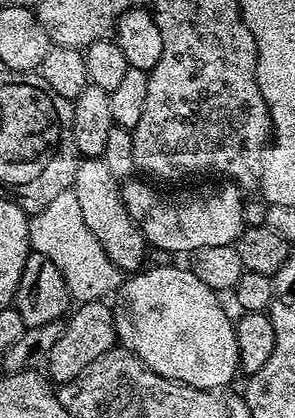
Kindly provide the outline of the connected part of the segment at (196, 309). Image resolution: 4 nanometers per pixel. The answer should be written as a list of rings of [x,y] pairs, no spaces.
[[[190,268],[183,270],[150,270],[144,269],[128,277],[119,287],[113,298],[115,312],[115,336],[124,351],[136,354],[147,369],[157,372],[162,378],[192,386],[198,390],[222,391],[235,374],[240,373],[239,353],[235,322],[227,315],[225,307],[219,303],[220,295],[210,290]]]

